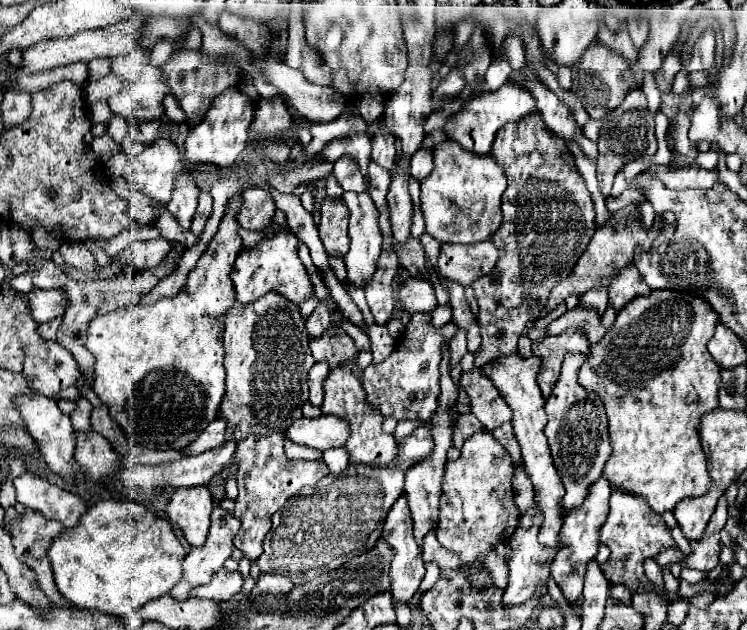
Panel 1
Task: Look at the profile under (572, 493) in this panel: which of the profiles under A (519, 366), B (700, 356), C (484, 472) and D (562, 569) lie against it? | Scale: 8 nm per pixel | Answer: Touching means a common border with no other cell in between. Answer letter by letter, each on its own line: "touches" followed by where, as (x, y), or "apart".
A: touches (552, 457)
B: touches (604, 408)
C: apart
D: touches (585, 494)

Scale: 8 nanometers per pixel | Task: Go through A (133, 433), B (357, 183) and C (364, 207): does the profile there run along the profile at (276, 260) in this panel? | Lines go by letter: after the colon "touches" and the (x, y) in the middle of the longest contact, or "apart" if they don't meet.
A: touches (231, 277)
B: apart
C: apart

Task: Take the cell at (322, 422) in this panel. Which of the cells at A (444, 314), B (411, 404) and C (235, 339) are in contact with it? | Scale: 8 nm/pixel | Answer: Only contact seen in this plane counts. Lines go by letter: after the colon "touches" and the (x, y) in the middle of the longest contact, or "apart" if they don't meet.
A: apart
B: apart
C: touches (291, 423)

